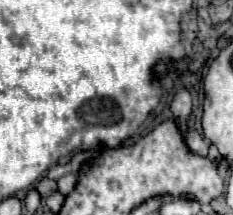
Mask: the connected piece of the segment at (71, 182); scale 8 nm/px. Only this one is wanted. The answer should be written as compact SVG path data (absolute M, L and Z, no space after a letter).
M74 173L60 177L60 179L58 179L58 191L64 193L64 195L68 195L68 193L76 187L76 181L78 181L78 175L74 175Z

